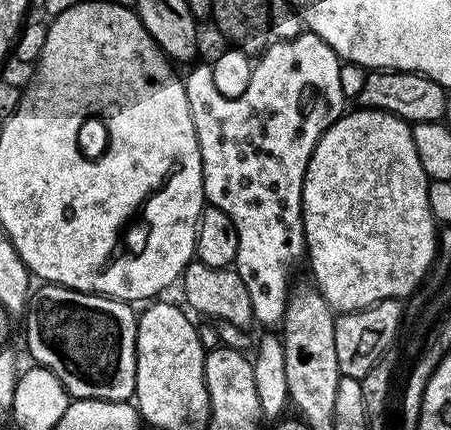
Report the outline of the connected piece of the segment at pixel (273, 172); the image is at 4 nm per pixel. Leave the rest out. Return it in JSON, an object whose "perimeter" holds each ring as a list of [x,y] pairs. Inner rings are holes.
{"perimeter":[[[309,30],[292,39],[268,42],[254,60],[249,89],[241,97],[225,97],[212,90],[208,95],[197,95],[188,85],[189,113],[197,133],[203,166],[203,194],[212,207],[221,209],[237,229],[237,257],[233,269],[245,281],[253,304],[253,320],[271,329],[282,324],[287,308],[287,296],[293,290],[291,270],[298,259],[304,258],[307,242],[303,232],[303,182],[309,157],[317,141],[345,114],[345,100],[341,93],[340,57],[321,37]]]}

